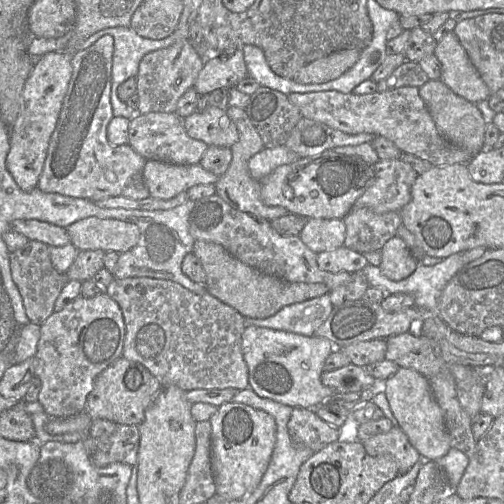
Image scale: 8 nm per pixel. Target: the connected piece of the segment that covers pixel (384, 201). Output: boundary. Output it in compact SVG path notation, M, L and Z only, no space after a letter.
M379 159L374 170L374 181L356 200L353 208L368 208L376 213L399 212L411 200L411 189L418 174L400 159Z

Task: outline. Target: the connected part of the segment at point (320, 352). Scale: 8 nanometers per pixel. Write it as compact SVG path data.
M246 326L242 334L242 354L248 367L249 388L262 398L292 408L313 409L336 394L321 382L325 360L334 349L325 337Z

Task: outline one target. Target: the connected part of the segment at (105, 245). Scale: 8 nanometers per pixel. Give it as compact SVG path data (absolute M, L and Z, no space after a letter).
M89 217L70 225L66 232L79 251L101 250L123 253L132 249L140 238L137 225L118 219Z

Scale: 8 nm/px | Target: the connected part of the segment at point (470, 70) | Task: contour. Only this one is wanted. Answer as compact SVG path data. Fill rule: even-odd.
M453 31L437 42L434 55L441 63L441 80L454 93L474 104L486 102L491 93Z

